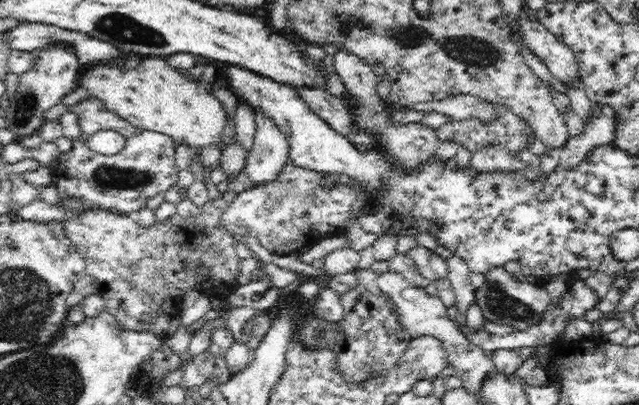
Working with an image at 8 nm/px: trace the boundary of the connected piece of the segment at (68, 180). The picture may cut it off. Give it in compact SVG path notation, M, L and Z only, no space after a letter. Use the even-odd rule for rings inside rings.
M87 98L69 106L71 112L79 117L85 134L73 141L68 153L61 153L53 166L56 171L55 185L61 197L84 198L91 209L122 210L136 212L141 210L157 194L167 192L179 182L179 167L175 162L177 141L168 134L145 130L133 126L127 119L121 118L95 98ZM103 129L113 129L126 138L126 147L116 155L99 155L91 151L87 138Z

